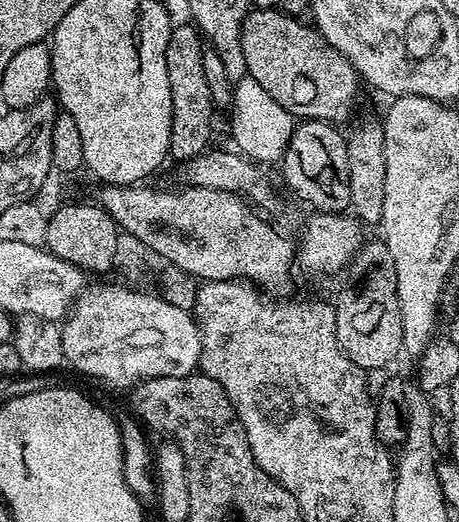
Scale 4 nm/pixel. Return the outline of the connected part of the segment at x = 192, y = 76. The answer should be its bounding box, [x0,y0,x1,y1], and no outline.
[165,22,217,161]

